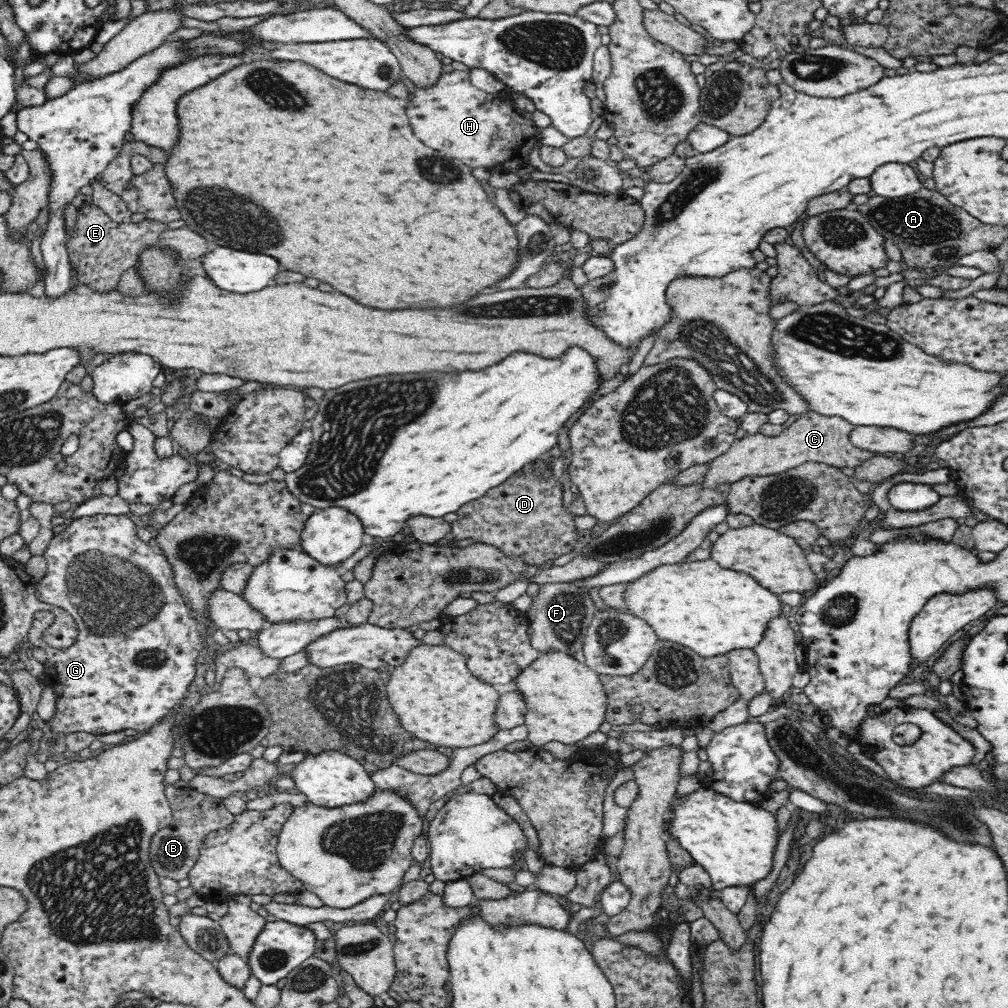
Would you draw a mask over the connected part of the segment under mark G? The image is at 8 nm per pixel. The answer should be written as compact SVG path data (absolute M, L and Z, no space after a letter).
M97 514L83 516L73 521L64 531L55 534L43 553L47 563L47 570L42 579L36 581L34 594L40 602L67 610L75 618L79 630L79 638L75 645L66 649L54 649L47 644L42 645L42 618L38 618L38 622L34 622L34 630L30 630L30 638L26 638L26 646L40 646L47 654L45 683L56 695L56 712L54 712L54 716L50 720L44 721L48 738L56 738L59 734L69 735L75 732L110 734L110 732L124 731L126 728L132 728L132 730L136 731L148 731L155 725L154 723L166 717L174 706L180 704L186 696L188 686L192 684L194 676L196 676L196 658L198 658L200 650L204 648L198 621L190 613L189 604L180 596L168 559L164 558L163 554L157 554L150 549L148 543L138 539L136 537L136 528L136 523L131 515Z

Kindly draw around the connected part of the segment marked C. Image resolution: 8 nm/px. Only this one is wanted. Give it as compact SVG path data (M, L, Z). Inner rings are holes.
M807 411L791 425L789 431L785 431L780 436L768 437L757 433L748 434L743 439L736 439L724 454L718 454L708 462L708 470L702 476L700 485L713 489L724 483L738 482L746 476L780 474L801 464L813 462L854 469L868 458L876 456L876 453L856 448L850 443L849 435L854 428L842 418L828 418L822 414Z

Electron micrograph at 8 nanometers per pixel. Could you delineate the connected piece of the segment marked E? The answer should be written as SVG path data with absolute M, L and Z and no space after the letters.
M92 204L77 209L74 228L64 229L68 260L78 282L90 284L98 292L106 292L104 288L116 287L124 270L137 264L142 252L156 246L158 236L167 228L166 223L150 219L138 223L119 223Z

